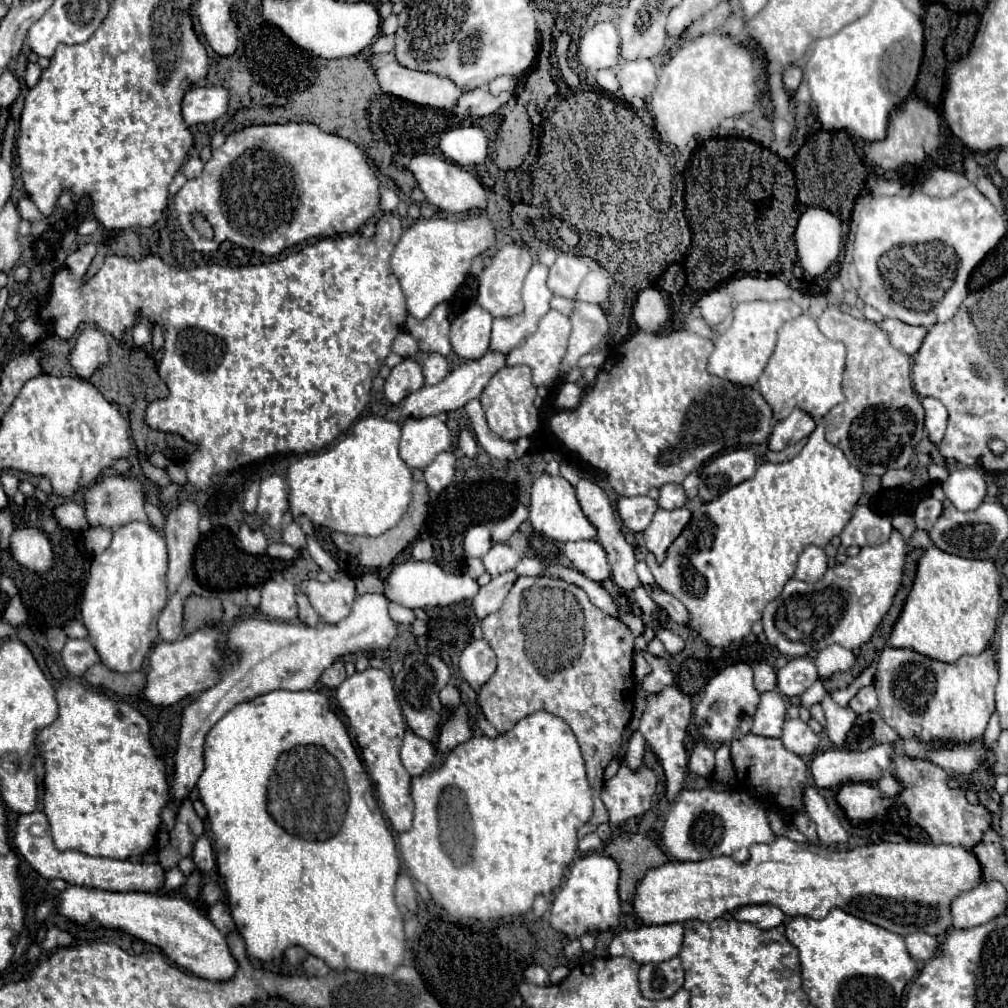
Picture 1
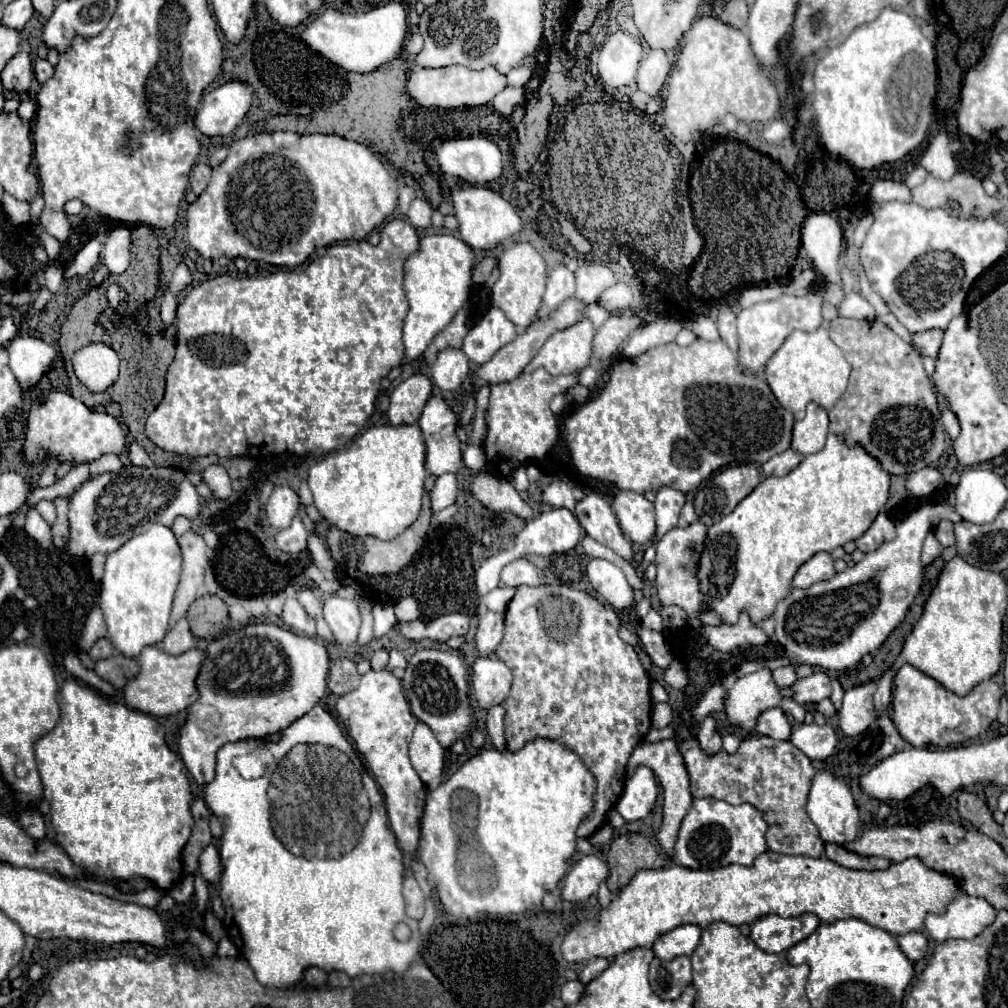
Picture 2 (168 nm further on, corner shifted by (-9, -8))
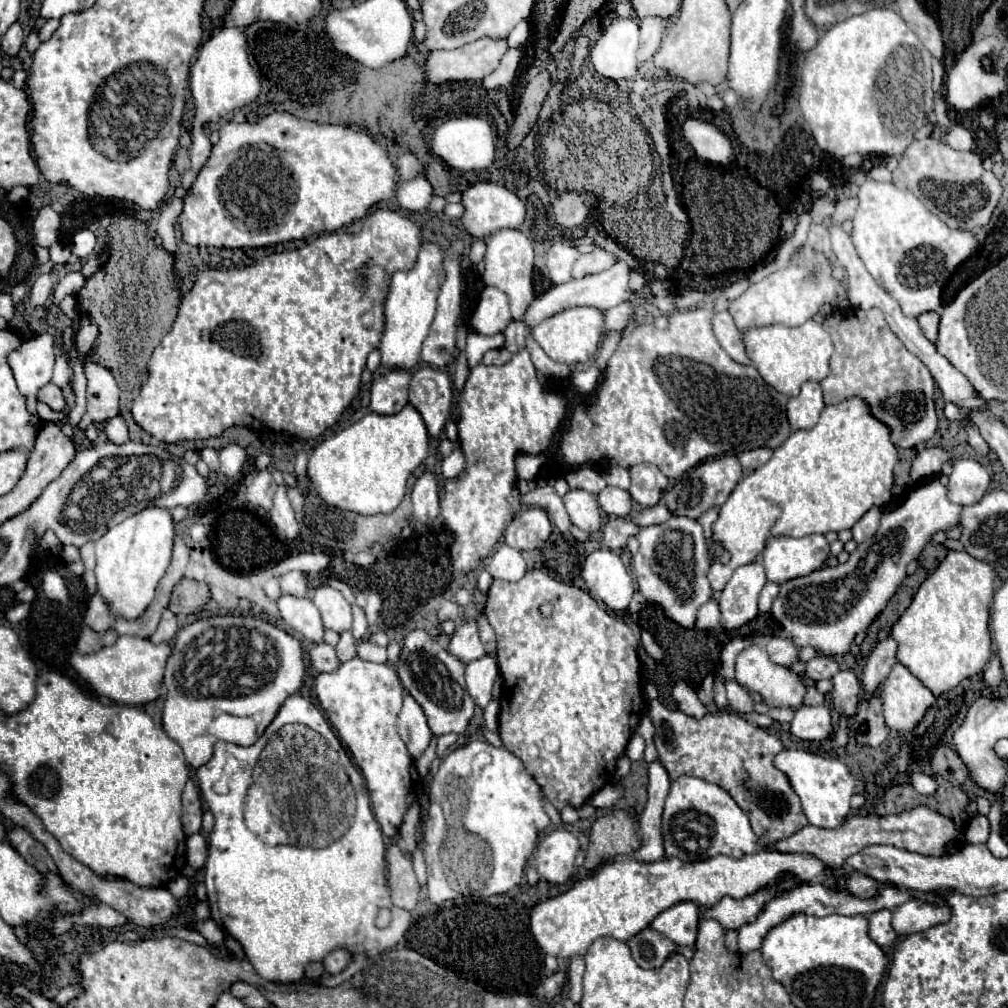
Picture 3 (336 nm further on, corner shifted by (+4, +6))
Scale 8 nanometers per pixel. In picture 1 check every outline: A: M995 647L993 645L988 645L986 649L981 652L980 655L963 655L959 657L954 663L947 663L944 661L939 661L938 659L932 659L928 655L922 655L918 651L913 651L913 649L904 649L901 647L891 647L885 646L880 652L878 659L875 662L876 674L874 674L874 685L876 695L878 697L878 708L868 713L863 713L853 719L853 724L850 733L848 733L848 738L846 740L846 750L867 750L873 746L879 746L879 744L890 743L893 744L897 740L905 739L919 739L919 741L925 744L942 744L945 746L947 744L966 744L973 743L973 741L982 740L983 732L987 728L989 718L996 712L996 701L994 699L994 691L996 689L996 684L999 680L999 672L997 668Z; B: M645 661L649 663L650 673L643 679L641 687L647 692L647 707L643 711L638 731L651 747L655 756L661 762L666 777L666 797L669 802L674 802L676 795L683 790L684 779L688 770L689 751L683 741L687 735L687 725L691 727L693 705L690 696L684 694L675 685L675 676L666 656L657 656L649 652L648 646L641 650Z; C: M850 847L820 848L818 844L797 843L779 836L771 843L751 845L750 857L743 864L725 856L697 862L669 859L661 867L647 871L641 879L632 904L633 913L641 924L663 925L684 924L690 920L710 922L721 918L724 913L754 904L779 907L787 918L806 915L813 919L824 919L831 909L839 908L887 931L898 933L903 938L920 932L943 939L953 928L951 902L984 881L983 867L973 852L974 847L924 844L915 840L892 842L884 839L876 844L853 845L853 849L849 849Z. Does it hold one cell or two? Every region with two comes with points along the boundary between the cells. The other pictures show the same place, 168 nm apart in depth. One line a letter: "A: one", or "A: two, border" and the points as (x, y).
A: two, border (877, 709), (884, 721), (900, 739)
B: two, border (674, 685), (666, 685), (656, 692), (647, 693)
C: one

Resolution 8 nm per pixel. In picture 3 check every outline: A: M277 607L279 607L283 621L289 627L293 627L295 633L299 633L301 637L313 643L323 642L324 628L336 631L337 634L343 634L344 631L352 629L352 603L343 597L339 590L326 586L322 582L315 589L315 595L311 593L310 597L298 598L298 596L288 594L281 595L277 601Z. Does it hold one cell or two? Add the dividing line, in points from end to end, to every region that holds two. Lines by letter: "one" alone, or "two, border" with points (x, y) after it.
A: two, border (310, 596), (311, 602), (318, 610), (324, 627)

